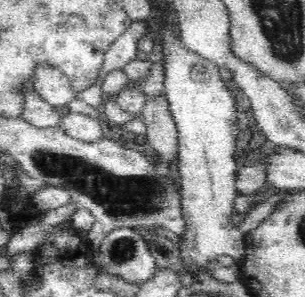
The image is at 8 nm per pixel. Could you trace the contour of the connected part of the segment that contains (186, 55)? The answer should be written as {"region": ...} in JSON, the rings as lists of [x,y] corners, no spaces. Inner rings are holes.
{"region":[[[175,20],[166,26],[161,38],[164,42],[164,93],[178,130],[181,213],[186,223],[186,232],[179,238],[178,246],[192,275],[191,266],[207,271],[207,262],[219,262],[219,256],[231,255],[240,263],[246,255],[243,234],[235,228],[231,219],[237,192],[237,166],[233,154],[240,116],[237,114],[236,100],[220,77],[218,66],[180,45]]]}

